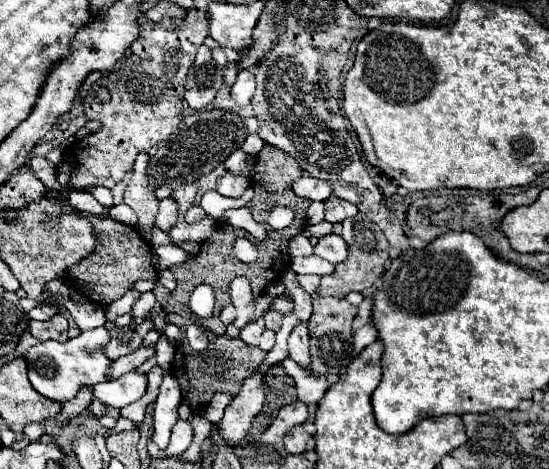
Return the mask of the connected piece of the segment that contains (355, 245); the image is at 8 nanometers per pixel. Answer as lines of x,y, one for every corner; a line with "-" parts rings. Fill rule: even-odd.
357,214
355,218
347,218
343,222
343,234
345,240
351,240
349,246
349,258
341,264
335,266
335,274
333,276
323,276
321,278
321,286
319,286
319,294
321,296
337,296
337,298
345,298
349,292
357,290
357,292
365,292
367,288
371,288
375,284
375,280
385,272
385,262
389,260
389,246
387,246
387,238
385,234
379,230
379,226
375,226
365,214

